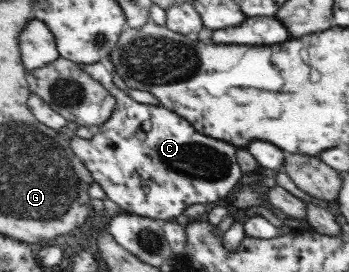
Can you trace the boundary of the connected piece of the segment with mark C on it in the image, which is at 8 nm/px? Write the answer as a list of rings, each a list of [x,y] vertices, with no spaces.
[[[108,62],[79,64],[111,90],[117,104],[112,117],[94,130],[92,138],[72,135],[72,149],[122,211],[168,222],[184,215],[192,205],[228,197],[240,185],[244,173],[236,159],[235,145],[199,133],[175,110],[137,103],[116,79]]]

